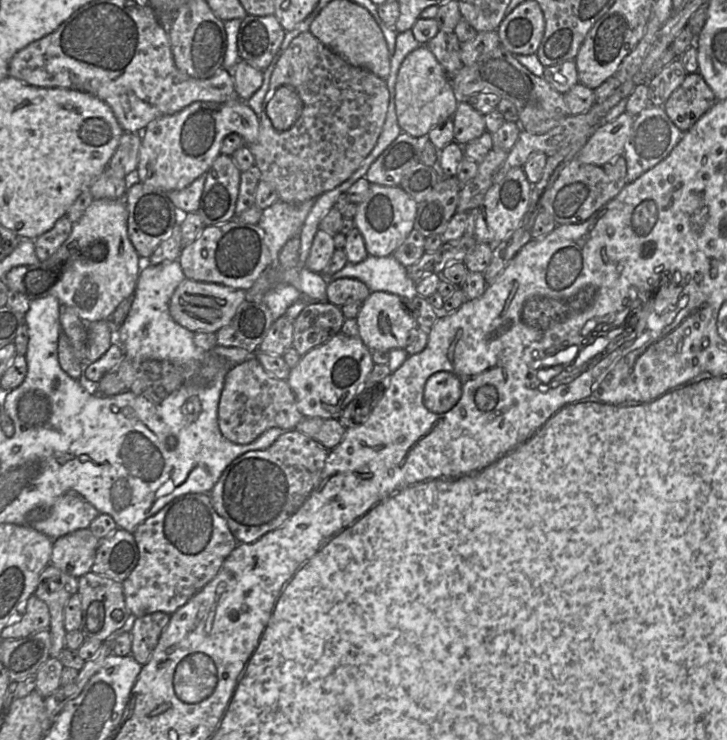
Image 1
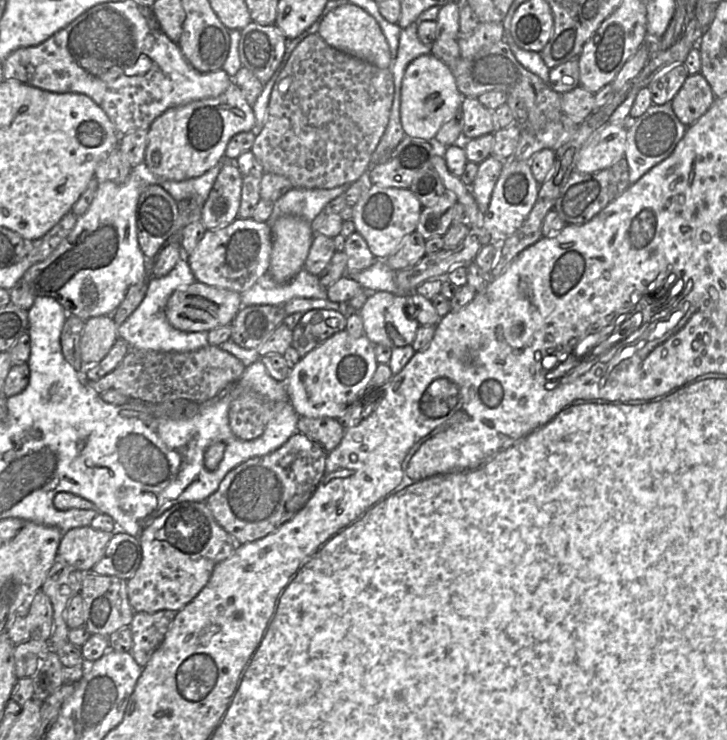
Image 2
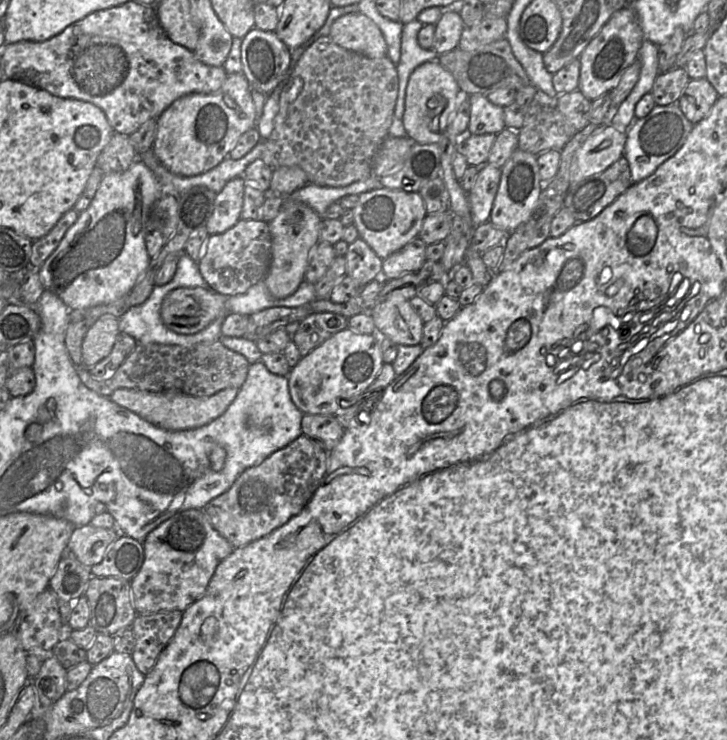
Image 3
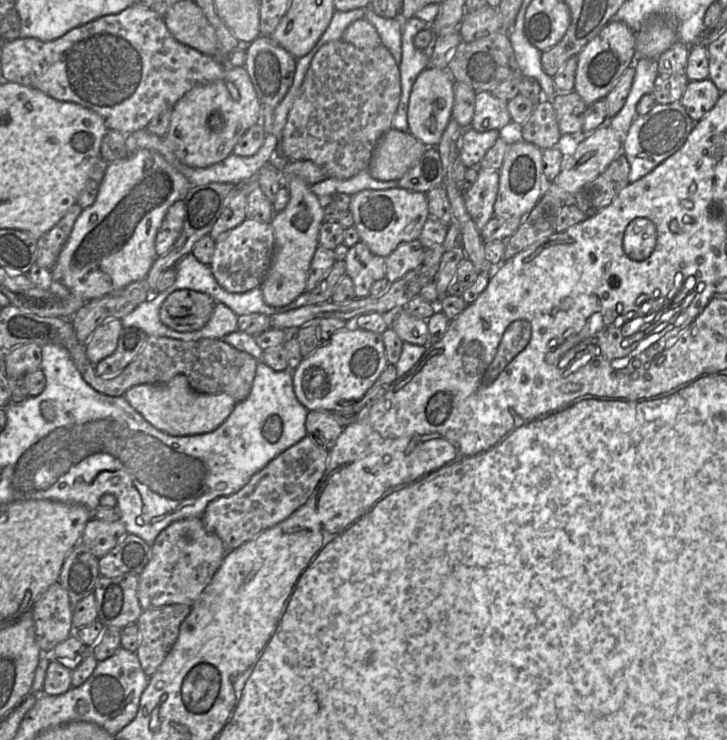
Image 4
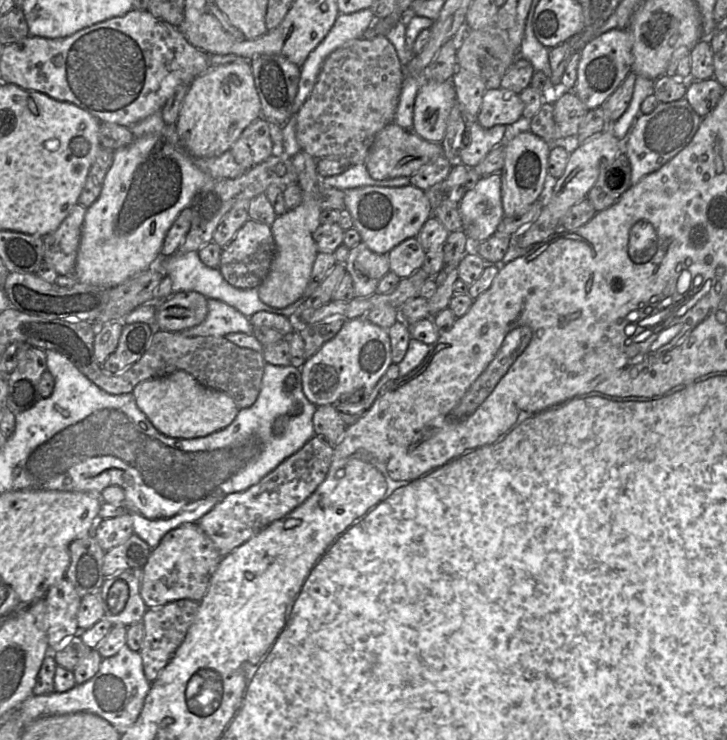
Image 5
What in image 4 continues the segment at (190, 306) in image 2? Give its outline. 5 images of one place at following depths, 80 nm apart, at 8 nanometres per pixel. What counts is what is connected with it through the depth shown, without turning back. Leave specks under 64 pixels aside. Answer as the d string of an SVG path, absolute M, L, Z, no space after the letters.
M191 289L176 290L160 306L161 322L180 332L202 328L210 319L215 300L209 295Z

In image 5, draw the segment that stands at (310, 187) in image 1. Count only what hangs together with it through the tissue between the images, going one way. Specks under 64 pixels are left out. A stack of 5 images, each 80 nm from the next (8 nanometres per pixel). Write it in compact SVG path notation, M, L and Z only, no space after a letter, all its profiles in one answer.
M367 36L346 42L325 59L311 94L297 113L295 133L300 151L315 159L338 156L348 159L351 165L365 164L376 135L394 122L403 81L404 66L385 36Z

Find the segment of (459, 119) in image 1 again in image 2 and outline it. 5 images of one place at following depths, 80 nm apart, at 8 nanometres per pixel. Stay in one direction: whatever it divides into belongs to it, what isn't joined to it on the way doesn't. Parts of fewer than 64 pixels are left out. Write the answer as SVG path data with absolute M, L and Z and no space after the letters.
M463 97L459 115L462 118L462 140L471 140L493 134L493 111L475 97Z

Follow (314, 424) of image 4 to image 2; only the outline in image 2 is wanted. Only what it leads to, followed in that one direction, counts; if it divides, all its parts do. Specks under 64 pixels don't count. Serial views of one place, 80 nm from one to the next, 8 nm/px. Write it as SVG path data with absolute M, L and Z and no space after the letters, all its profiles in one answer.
M300 417L297 431L317 443L327 453L339 445L345 432L338 420L331 417Z

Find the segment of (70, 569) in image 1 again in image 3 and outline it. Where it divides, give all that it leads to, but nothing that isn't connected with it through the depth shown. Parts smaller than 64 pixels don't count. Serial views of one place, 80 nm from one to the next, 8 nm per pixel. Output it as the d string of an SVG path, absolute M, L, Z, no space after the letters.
M90 524L76 527L68 541L67 552L71 552L84 565L92 567L104 557L111 544L121 534L118 529L100 528Z

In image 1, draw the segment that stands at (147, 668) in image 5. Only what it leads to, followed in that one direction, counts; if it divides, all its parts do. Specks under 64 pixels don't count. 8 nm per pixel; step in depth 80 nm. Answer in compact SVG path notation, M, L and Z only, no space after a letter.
M155 612L133 617L129 625L132 637L131 655L139 664L145 665L150 659L170 616L164 612Z

